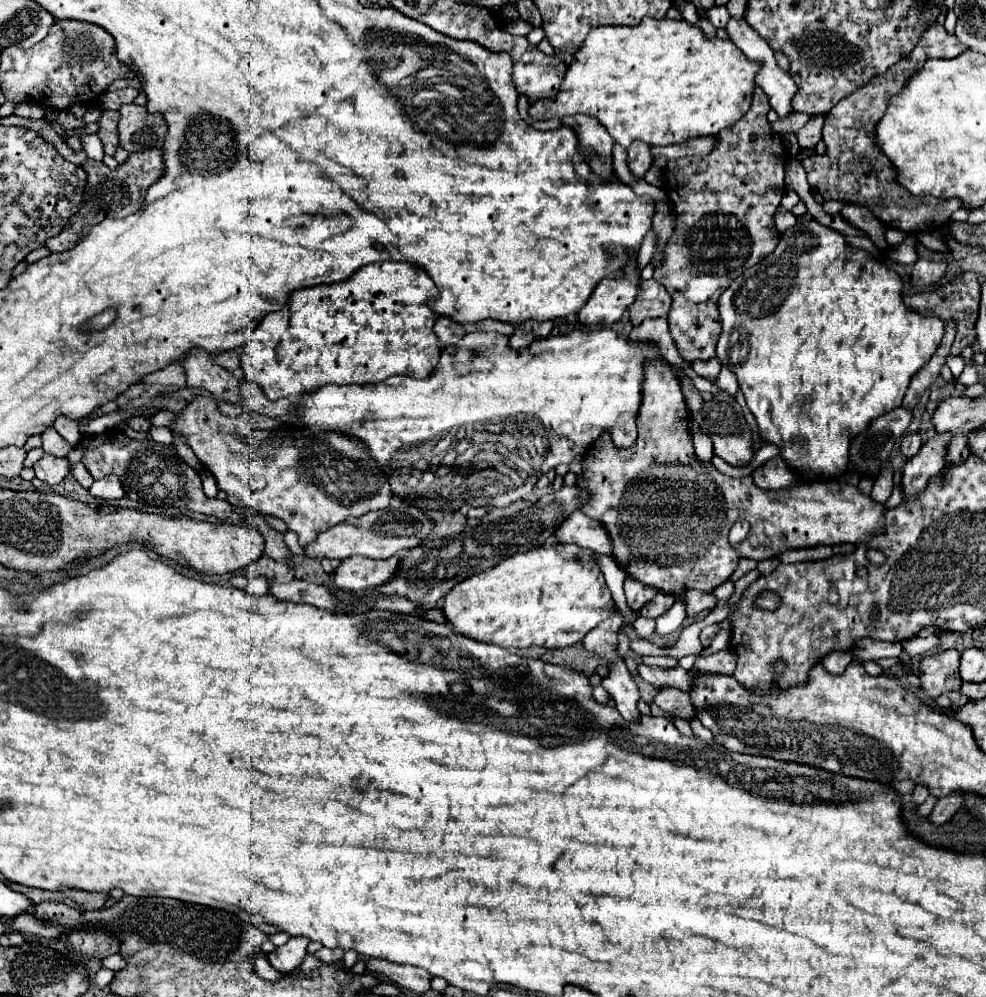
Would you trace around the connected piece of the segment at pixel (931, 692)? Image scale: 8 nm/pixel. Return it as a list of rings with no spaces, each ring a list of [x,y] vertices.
[[[947,649],[925,657],[919,663],[919,679],[923,691],[929,697],[939,697],[949,691],[959,691],[961,689],[959,653],[955,649]]]

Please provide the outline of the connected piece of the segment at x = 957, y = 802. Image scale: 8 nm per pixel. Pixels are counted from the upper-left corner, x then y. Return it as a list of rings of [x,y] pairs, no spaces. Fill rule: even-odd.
[[[951,793],[951,795],[947,795],[947,797],[941,797],[939,801],[937,801],[937,805],[935,805],[935,809],[933,809],[933,813],[931,813],[931,823],[935,823],[935,825],[943,825],[943,823],[947,823],[959,809],[963,807],[963,795],[961,793]]]

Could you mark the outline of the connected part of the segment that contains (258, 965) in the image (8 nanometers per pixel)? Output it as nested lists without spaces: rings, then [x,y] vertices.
[[[259,951],[259,955],[255,955],[255,959],[251,959],[251,963],[253,963],[253,971],[267,981],[279,981],[283,977],[283,973],[275,971],[275,967],[271,967],[271,963],[267,961],[267,955],[263,951]]]

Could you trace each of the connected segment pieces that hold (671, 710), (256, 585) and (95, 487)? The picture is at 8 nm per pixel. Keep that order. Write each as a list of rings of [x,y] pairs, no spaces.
[[[665,687],[661,689],[657,695],[655,695],[655,703],[667,713],[667,715],[673,715],[673,717],[681,717],[681,719],[687,719],[687,721],[693,721],[695,719],[695,709],[689,701],[689,695],[683,693],[681,689],[675,689],[675,687]]]
[[[265,577],[249,579],[249,585],[245,587],[245,591],[251,595],[265,595],[267,593],[267,579]]]
[[[107,475],[89,487],[89,495],[99,497],[99,499],[121,499],[125,493],[123,493],[119,477]]]

